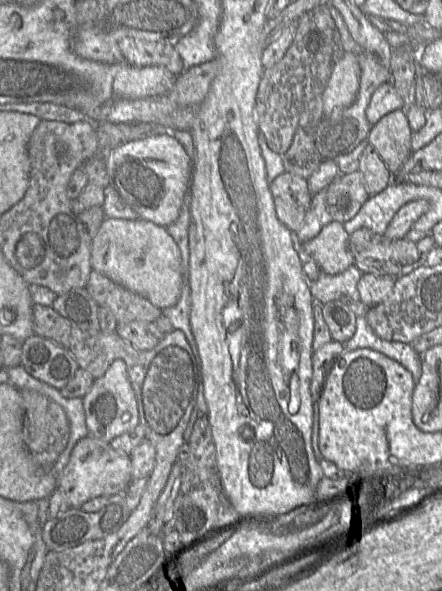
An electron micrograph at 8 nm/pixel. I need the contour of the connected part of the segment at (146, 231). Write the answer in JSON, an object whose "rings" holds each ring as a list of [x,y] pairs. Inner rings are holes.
{"rings":[[[106,218],[92,239],[91,268],[116,284],[164,309],[177,303],[182,285],[181,257],[174,239],[163,226],[137,219]]]}

